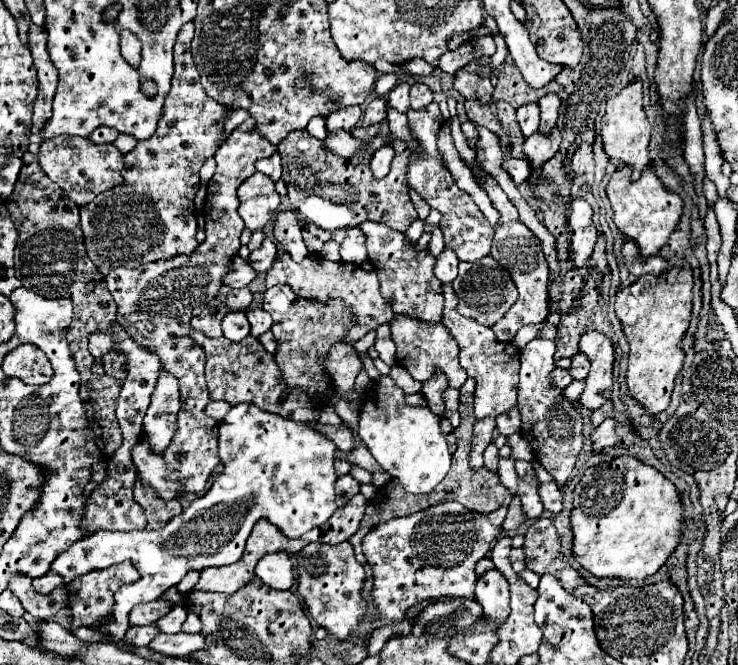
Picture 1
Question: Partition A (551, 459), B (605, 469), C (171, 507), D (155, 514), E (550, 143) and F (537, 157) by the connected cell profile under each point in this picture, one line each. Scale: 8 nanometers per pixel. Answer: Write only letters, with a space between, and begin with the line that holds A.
A
B
C D
E F

